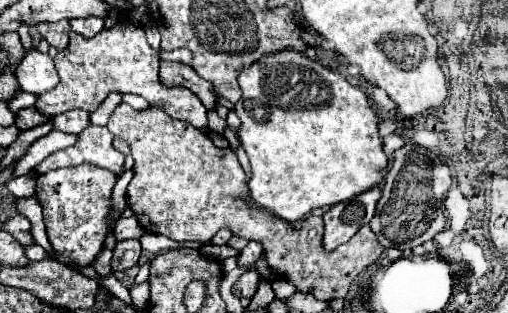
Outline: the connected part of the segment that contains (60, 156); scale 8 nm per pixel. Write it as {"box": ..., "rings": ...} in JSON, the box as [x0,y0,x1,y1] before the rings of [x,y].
{"box":[34,126,124,176],"rings":[[[90,126],[90,128],[82,130],[82,134],[78,136],[78,142],[74,146],[56,150],[48,158],[44,158],[36,166],[34,174],[40,176],[48,170],[56,170],[56,168],[64,168],[64,166],[78,166],[82,162],[92,162],[92,164],[108,168],[120,176],[124,172],[124,154],[112,146],[112,140],[114,140],[114,136],[110,134],[108,128]]]}

